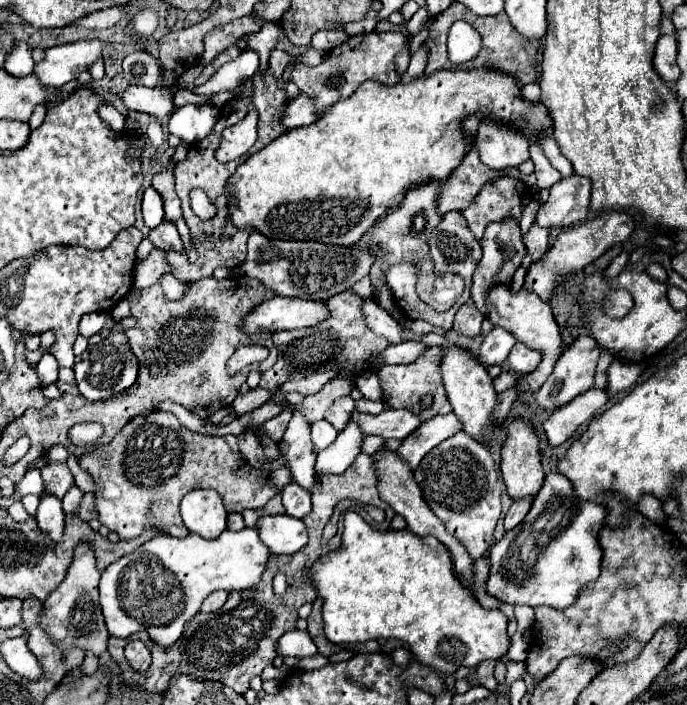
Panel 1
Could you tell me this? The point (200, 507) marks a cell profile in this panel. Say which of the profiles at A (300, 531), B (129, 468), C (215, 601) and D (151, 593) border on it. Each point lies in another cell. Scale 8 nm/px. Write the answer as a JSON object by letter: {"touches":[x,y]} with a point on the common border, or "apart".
{"A":"apart","B":{"touches":[194,490]},"C":"apart","D":{"touches":[205,537]}}

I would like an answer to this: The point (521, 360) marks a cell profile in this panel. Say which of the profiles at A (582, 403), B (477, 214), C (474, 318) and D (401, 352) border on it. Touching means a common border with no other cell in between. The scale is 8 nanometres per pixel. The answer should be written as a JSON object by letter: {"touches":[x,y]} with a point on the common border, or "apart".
{"A":"apart","B":"apart","C":"apart","D":"apart"}

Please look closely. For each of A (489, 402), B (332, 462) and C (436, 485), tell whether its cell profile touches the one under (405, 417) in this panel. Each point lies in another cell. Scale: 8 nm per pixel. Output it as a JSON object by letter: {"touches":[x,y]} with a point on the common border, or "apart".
{"A":"apart","B":{"touches":[360,426]},"C":"apart"}

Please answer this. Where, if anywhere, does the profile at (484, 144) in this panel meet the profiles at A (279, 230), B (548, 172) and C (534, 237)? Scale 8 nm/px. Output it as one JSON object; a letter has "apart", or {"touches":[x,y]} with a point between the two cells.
{"A":{"touches":[510,125]},"B":{"touches":[528,149]},"C":"apart"}

